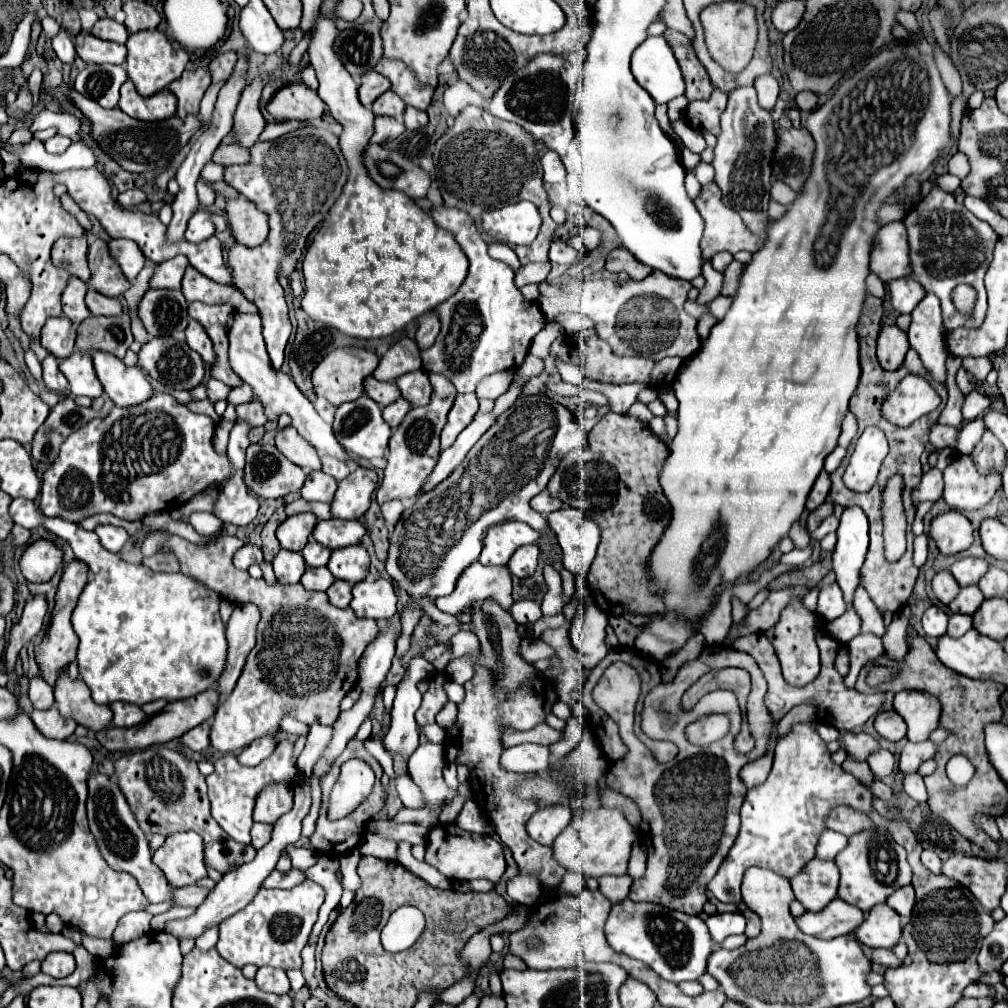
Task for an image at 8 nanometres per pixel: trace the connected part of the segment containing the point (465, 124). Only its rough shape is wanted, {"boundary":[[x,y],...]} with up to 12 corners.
{"boundary":[[468,105],[436,143],[448,207],[480,213],[534,201],[548,261],[558,223],[532,135]]}

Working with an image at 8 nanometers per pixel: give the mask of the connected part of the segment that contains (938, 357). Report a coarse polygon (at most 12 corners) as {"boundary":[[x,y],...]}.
{"boundary":[[927,292],[908,339],[932,379],[946,385],[940,301]]}

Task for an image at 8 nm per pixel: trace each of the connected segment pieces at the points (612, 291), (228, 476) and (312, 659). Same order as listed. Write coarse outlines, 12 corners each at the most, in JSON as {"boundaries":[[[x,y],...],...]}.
{"boundaries":[[[584,279],[546,289],[544,315],[584,313],[618,357],[690,357],[692,285]],[[154,391],[64,441],[39,508],[140,521],[222,483],[214,515],[258,499],[214,423]],[[168,535],[180,573],[262,611],[210,743],[240,751],[282,717],[332,725],[374,619],[236,569],[243,545]]]}

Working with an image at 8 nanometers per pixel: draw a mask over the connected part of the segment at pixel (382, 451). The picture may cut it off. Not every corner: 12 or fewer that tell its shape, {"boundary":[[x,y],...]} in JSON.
{"boundary":[[366,393],[342,403],[334,435],[348,453],[384,457],[392,429]]}

